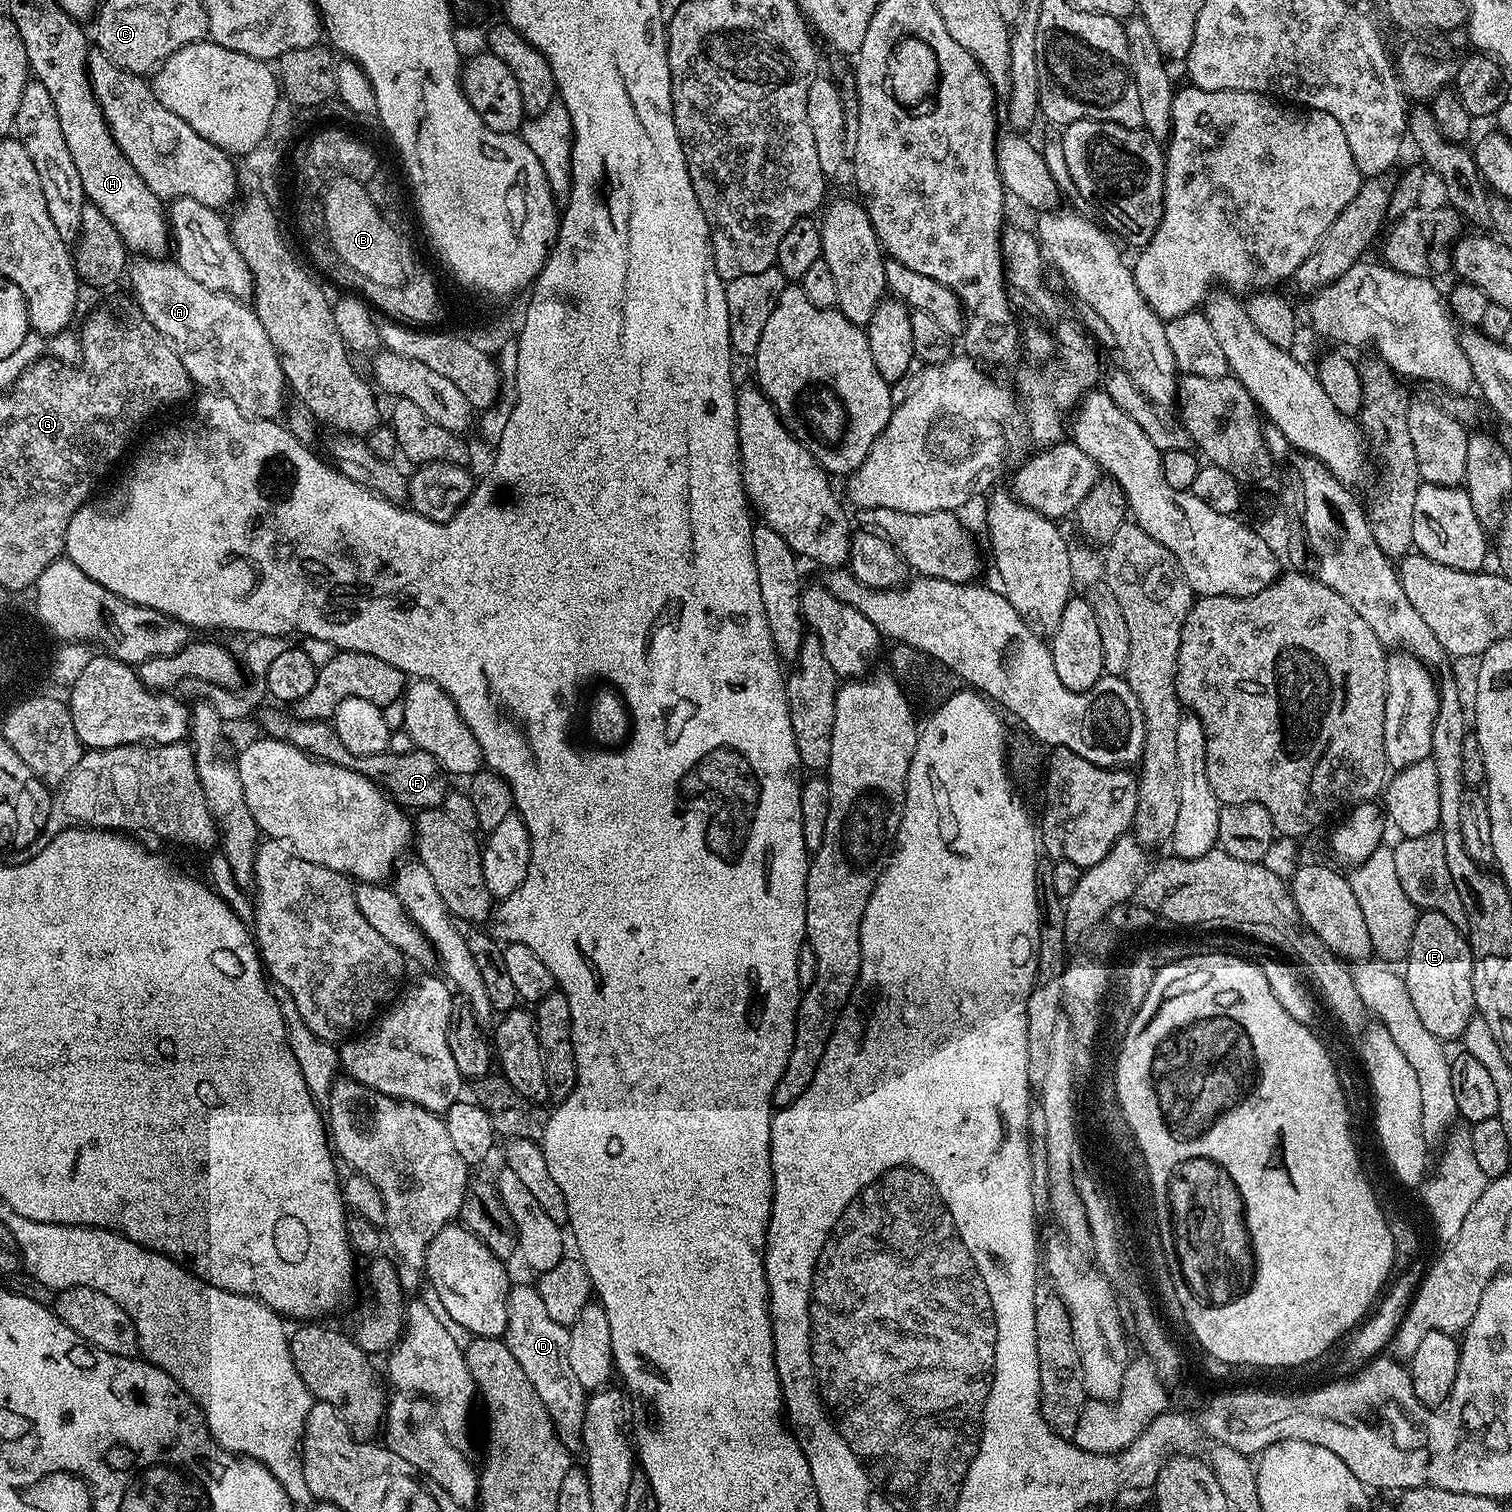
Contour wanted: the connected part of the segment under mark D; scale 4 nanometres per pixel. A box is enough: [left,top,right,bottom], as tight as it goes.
[502,1283,586,1453]

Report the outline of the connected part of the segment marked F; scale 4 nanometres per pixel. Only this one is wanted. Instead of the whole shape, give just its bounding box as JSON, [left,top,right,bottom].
[260,708,450,810]

